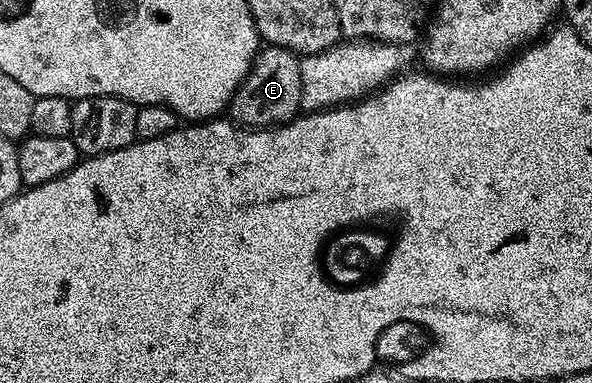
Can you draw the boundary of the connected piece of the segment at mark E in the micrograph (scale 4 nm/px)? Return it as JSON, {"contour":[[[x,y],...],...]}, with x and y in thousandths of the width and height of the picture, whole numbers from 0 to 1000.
{"contour":[[[448,117],[426,162],[422,188],[392,245],[390,316],[421,334],[476,329],[508,295],[510,188],[507,151],[476,120]]]}

